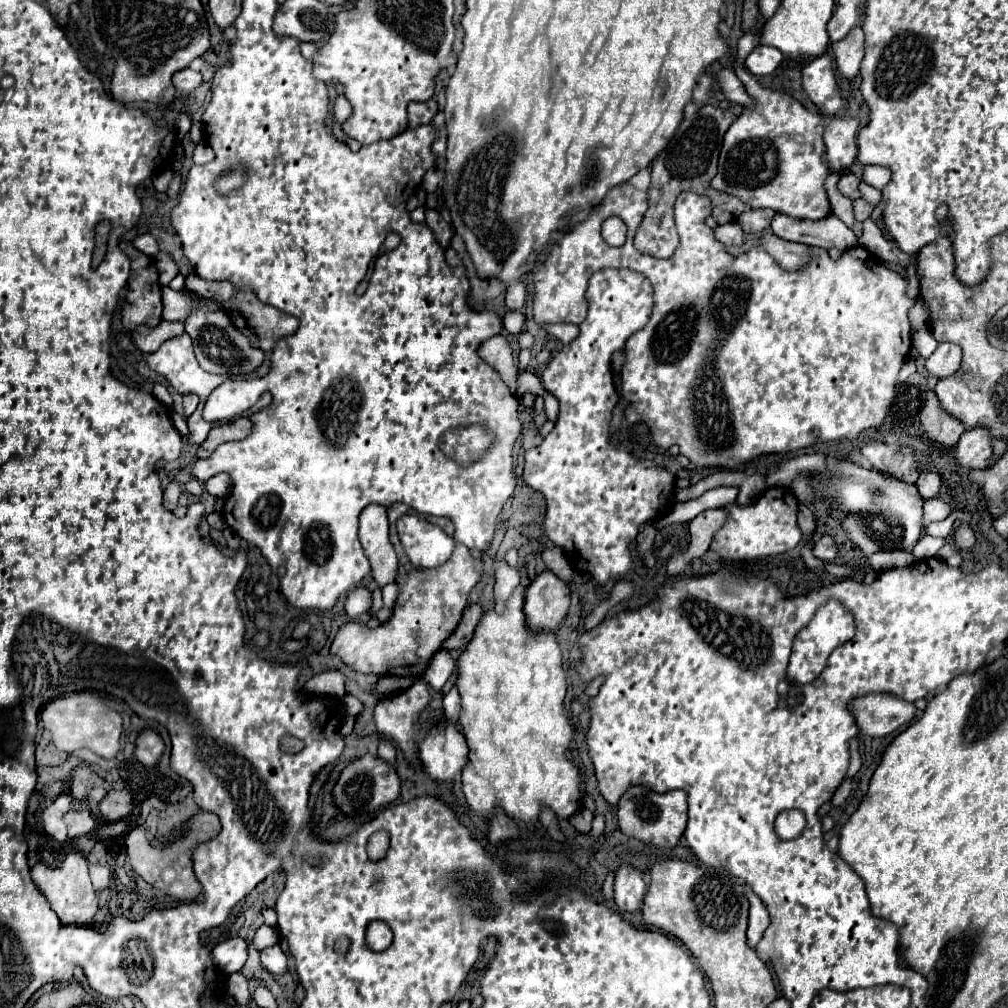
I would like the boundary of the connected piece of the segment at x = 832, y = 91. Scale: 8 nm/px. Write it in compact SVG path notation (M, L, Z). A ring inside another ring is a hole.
M828 53L806 63L801 70L801 80L805 94L811 102L827 116L835 116L847 100L839 90L839 82L833 69L833 59Z

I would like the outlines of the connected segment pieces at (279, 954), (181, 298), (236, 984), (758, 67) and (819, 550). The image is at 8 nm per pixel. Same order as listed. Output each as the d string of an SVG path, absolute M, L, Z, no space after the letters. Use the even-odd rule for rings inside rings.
M275 944L275 946L269 946L269 948L263 948L263 950L261 950L261 960L259 960L259 964L261 964L261 968L267 970L269 974L281 976L281 974L285 974L285 970L287 970L287 956L285 956L285 952L281 950L281 946Z
M163 286L163 318L169 322L183 322L189 314L189 298L181 292L171 290L169 286Z
M235 972L235 974L229 976L227 988L229 988L229 992L237 998L239 1004L249 1006L249 1004L253 1002L253 994L251 994L251 990L249 990L249 982L247 982L247 978L245 978L241 972Z
M761 44L747 56L745 68L755 76L765 76L765 74L771 74L777 68L781 58L783 58L783 54L777 48Z
M823 536L821 540L817 540L813 546L813 556L821 562L833 562L837 556L837 544L833 542L833 538Z

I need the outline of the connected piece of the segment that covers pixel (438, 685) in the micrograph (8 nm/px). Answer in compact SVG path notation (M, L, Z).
M441 650L441 652L437 652L437 654L431 658L431 662L429 662L429 666L427 666L423 678L431 684L433 690L441 692L443 686L445 686L445 682L447 682L449 676L453 674L453 670L455 670L455 660L453 660L453 656L451 656L449 652Z

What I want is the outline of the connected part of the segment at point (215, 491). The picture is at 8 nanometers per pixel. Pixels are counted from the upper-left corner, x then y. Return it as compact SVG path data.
M221 473L205 482L206 490L215 497L225 497L229 493L231 480L228 474Z

